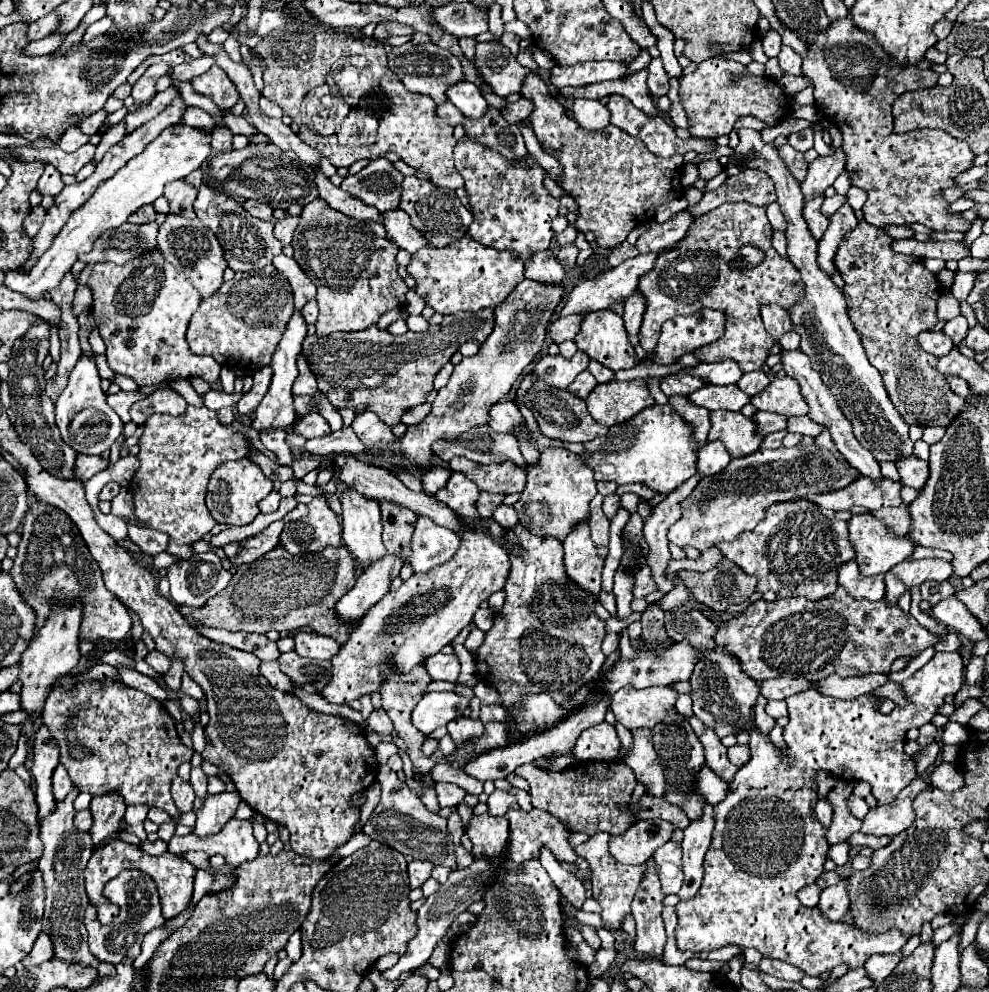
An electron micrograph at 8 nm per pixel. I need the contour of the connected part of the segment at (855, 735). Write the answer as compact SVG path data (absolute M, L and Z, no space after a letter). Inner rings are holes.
M936 652L934 658L914 676L900 682L906 706L896 706L888 716L876 710L878 698L868 694L848 702L822 696L818 690L806 690L790 696L790 722L784 728L784 742L788 748L786 758L778 758L778 750L774 750L778 746L768 736L763 736L756 726L752 726L748 742L752 758L738 770L734 782L730 784L730 794L726 796L726 800L714 806L716 828L712 834L712 844L704 858L702 886L694 898L684 900L676 906L678 926L674 934L678 950L710 952L728 944L738 944L742 948L756 948L764 958L778 958L792 966L798 966L808 976L818 976L842 962L850 964L850 968L858 968L864 966L864 962L872 954L898 952L908 942L908 938L900 930L890 928L882 934L870 934L844 920L830 922L822 916L820 908L802 906L796 898L796 892L800 888L814 884L816 878L824 872L826 852L830 848L824 836L826 828L822 828L822 824L814 816L814 804L818 798L816 774L824 770L834 778L848 782L865 781L872 786L872 796L878 800L878 806L890 804L898 796L898 792L916 778L914 760L904 754L906 732L930 722L936 710L944 704L944 696L956 694L960 690L962 678L964 662L958 652Z

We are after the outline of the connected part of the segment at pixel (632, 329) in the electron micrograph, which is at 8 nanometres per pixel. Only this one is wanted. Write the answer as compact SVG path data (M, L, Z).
M638 290L634 294L630 294L630 298L626 298L626 302L624 302L624 316L622 318L624 318L626 330L628 330L630 336L638 334L644 310L646 310L646 302L644 302L642 294L638 294Z

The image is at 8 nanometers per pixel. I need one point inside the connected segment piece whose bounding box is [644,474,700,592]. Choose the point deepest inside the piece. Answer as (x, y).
(667, 512)

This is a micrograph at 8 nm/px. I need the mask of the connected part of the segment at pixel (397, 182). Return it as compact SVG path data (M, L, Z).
M386 158L368 162L356 176L346 176L340 184L342 190L360 198L362 202L378 208L380 212L398 210L402 198L402 174Z

